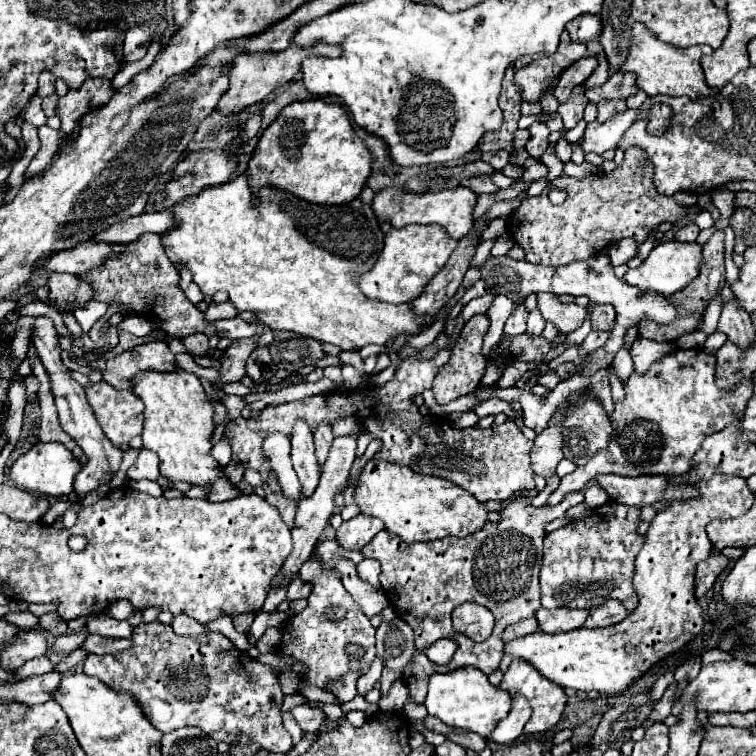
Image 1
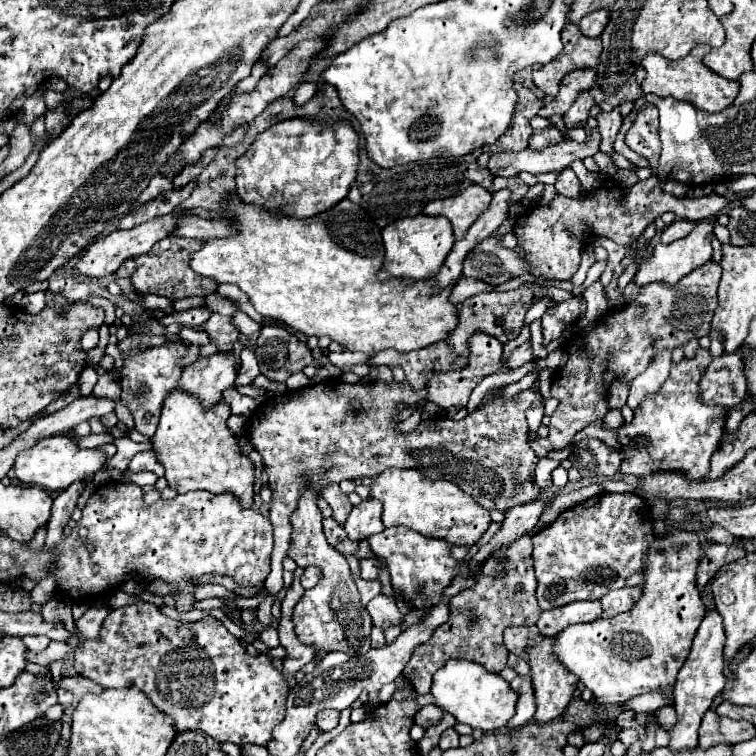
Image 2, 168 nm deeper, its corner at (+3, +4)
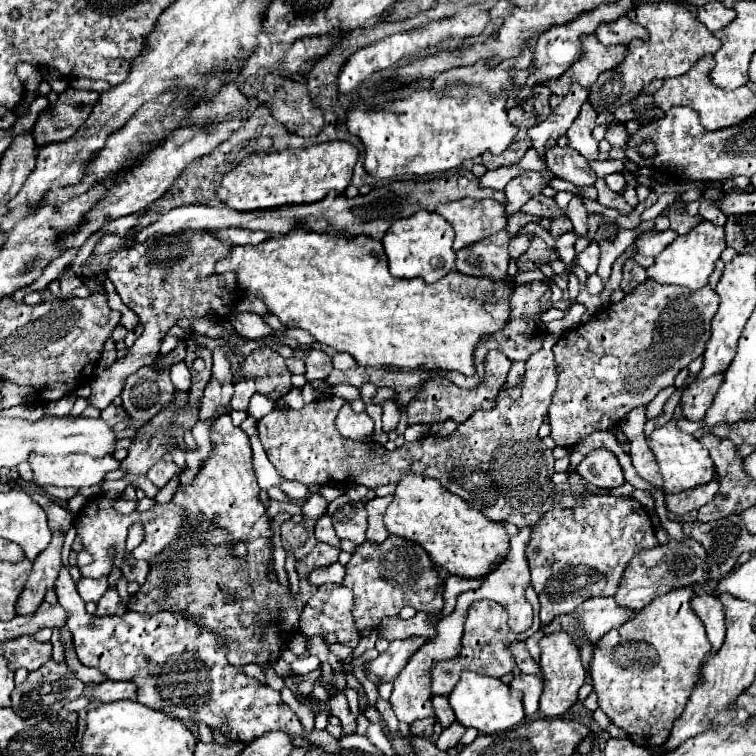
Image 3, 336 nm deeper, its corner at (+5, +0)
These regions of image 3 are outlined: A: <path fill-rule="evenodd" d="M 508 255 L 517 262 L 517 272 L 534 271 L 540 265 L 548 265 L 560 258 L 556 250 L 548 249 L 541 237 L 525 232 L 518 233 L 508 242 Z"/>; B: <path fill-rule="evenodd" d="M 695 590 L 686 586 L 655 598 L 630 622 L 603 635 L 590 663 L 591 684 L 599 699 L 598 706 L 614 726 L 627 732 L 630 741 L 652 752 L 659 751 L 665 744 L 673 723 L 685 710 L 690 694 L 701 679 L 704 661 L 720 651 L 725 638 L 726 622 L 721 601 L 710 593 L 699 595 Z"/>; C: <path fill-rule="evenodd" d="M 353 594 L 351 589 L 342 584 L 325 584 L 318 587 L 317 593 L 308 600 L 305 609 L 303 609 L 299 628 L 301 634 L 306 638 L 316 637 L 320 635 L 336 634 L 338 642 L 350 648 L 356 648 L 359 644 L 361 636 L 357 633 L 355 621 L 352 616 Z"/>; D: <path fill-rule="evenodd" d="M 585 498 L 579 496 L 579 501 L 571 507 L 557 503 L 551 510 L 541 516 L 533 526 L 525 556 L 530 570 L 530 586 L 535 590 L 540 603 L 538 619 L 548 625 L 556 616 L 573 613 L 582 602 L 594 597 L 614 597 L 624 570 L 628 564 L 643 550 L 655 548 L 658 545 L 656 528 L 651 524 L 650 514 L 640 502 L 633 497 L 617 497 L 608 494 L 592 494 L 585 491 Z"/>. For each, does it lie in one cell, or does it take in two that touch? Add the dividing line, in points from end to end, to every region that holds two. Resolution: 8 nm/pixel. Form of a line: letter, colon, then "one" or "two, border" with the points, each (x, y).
A: two, border (534, 236), (530, 240), (528, 247), (515, 260)
B: two, border (695, 591), (689, 599), (689, 604), (702, 622), (711, 646), (707, 657)
C: one
D: one

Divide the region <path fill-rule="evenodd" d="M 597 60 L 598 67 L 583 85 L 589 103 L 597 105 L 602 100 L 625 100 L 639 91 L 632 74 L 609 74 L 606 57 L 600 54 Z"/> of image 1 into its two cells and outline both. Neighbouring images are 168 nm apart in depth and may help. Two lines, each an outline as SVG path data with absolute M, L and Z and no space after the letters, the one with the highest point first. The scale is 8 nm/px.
M600 54L600 56L597 56L597 60L598 67L596 67L593 74L591 74L591 76L584 82L583 86L585 89L603 86L611 75L609 74L606 57L603 56L603 54Z
M615 73L608 77L603 86L585 89L589 103L597 105L602 100L625 100L638 92L632 74Z

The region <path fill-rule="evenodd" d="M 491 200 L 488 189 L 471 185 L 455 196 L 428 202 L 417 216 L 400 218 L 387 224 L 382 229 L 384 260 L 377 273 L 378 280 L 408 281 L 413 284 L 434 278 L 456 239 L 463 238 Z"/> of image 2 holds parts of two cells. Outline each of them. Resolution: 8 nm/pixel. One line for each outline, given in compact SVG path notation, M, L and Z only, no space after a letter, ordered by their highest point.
M471 185L455 196L428 202L420 213L421 215L445 216L452 224L454 238L461 239L491 200L492 195L488 189Z
M419 213L417 216L400 218L387 224L382 229L384 260L377 273L378 280L408 281L413 284L434 278L455 241L452 224L445 216Z

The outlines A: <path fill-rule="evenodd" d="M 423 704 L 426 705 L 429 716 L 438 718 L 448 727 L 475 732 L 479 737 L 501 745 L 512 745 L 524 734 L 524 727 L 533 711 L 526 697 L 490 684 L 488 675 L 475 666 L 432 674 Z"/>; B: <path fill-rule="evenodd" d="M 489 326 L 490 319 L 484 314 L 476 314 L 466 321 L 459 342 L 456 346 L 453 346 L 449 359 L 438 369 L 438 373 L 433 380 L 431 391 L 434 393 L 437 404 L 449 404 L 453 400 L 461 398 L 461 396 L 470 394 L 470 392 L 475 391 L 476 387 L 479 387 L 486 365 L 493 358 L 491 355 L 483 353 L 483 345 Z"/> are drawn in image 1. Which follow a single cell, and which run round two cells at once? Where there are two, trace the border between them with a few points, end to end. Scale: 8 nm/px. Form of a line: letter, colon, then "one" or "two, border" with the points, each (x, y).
A: two, border (512, 694), (509, 711), (489, 734), (489, 738)
B: one

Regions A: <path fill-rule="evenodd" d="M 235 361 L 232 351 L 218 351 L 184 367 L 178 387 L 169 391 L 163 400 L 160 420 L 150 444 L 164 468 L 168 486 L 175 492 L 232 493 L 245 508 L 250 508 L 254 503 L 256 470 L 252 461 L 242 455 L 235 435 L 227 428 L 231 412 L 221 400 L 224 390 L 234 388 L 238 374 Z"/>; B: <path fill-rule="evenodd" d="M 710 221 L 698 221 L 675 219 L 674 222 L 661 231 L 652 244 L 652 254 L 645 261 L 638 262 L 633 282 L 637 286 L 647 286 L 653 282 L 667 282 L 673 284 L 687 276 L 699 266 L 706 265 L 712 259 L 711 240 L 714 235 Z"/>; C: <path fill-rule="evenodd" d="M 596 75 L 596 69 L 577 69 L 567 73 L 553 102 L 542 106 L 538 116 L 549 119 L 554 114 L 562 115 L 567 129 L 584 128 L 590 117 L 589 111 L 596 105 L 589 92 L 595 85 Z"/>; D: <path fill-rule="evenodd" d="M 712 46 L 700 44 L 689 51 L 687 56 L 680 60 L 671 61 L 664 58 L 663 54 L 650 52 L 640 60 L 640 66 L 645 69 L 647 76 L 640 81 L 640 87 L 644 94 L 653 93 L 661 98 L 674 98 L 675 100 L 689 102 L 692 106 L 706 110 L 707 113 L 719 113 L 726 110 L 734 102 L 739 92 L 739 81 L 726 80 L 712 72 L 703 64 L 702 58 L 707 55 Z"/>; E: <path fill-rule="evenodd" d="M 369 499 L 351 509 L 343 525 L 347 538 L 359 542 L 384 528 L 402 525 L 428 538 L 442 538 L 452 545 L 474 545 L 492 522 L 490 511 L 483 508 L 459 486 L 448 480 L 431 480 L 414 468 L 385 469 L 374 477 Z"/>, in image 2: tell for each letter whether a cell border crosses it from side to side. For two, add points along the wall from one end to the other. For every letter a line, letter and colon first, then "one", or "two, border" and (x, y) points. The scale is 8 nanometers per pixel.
A: two, border (178, 388), (194, 393), (205, 406), (213, 405), (220, 399)
B: two, border (696, 223), (682, 238), (675, 239), (669, 243), (656, 240)
C: two, border (588, 91), (584, 89), (562, 115)
D: one
E: two, border (369, 499), (376, 499), (381, 505), (381, 521), (386, 527)

